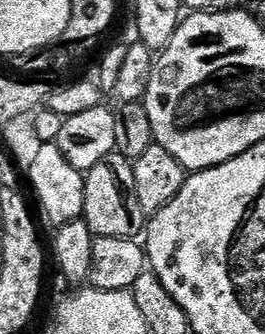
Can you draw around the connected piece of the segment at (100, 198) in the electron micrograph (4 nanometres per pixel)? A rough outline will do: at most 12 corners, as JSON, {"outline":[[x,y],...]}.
{"outline":[[107,155],[84,175],[93,236],[136,239],[146,216],[132,163]]}

